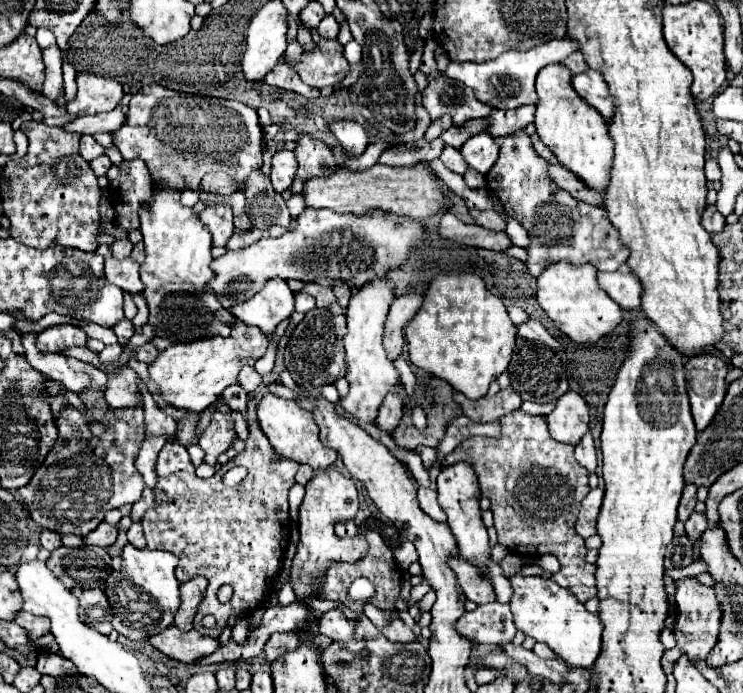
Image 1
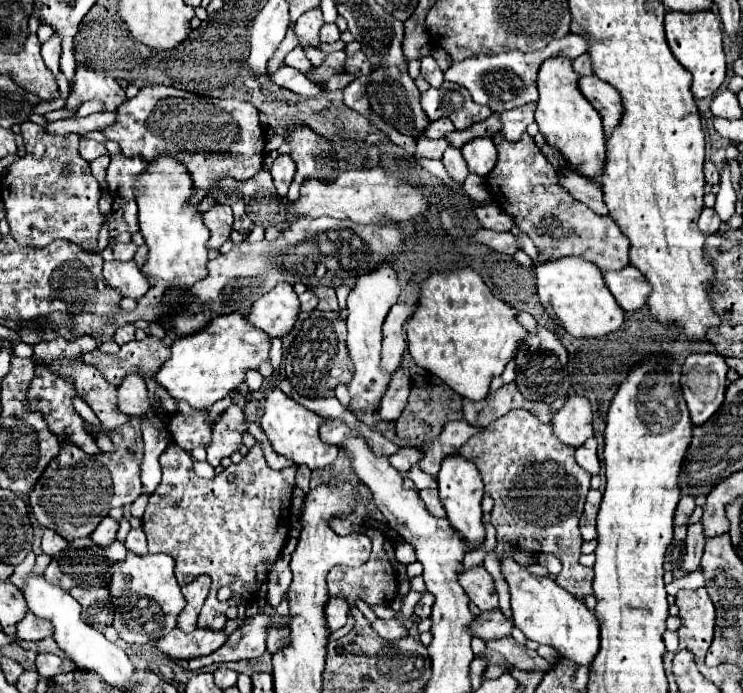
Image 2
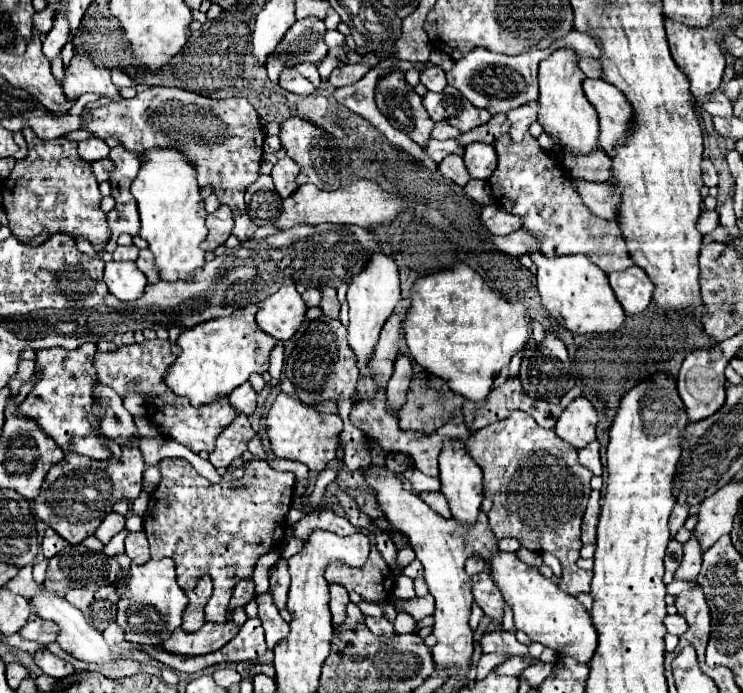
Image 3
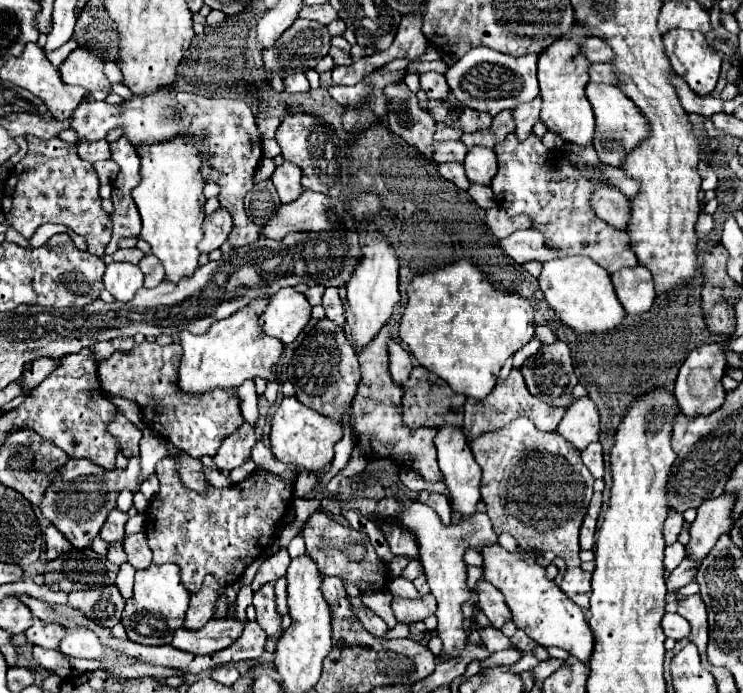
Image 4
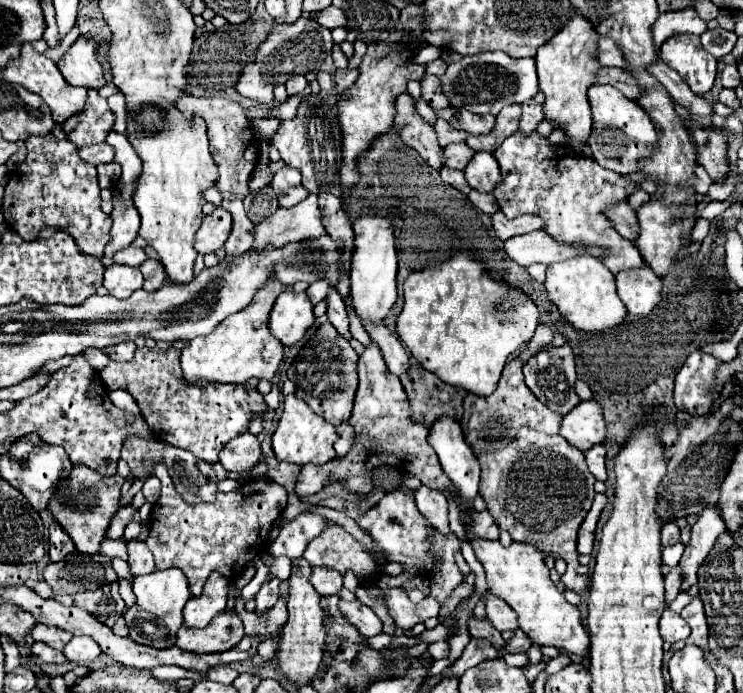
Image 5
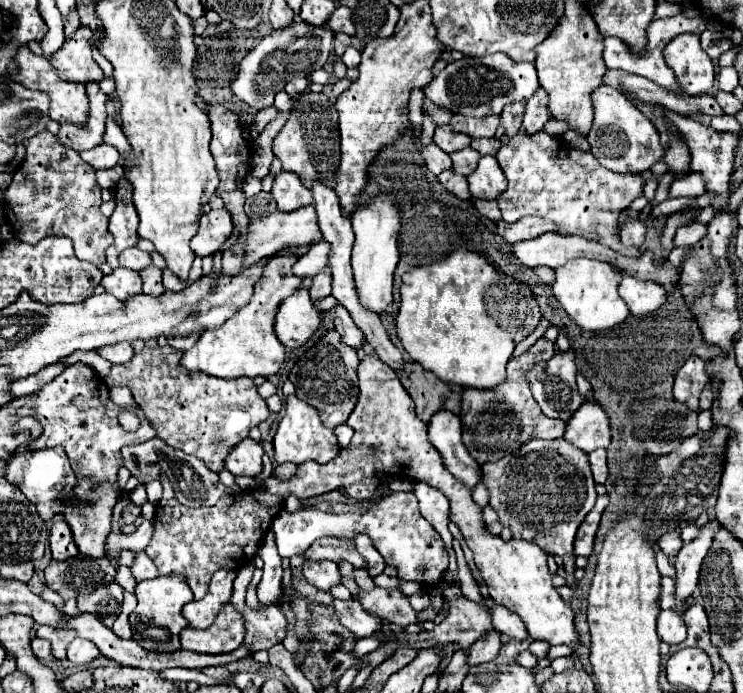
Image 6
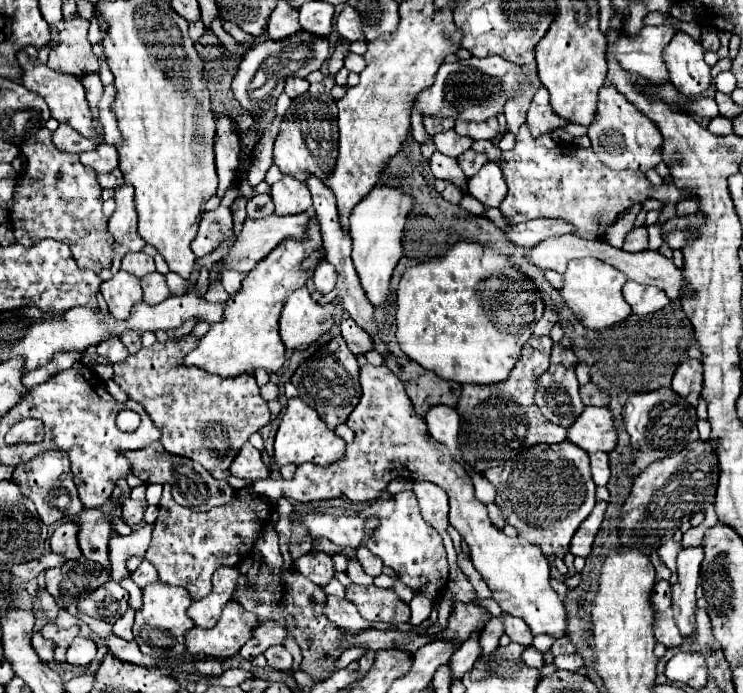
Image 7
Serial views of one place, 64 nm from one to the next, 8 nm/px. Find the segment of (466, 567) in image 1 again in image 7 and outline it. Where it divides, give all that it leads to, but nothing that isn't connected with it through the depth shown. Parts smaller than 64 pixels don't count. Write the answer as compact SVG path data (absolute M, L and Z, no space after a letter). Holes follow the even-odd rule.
M502 614L504 618L504 626L506 626L506 634L510 636L512 642L518 642L522 646L532 646L532 640L534 640L534 634L530 632L530 628L526 626L524 620L520 618L514 618L514 616L508 616L508 614Z

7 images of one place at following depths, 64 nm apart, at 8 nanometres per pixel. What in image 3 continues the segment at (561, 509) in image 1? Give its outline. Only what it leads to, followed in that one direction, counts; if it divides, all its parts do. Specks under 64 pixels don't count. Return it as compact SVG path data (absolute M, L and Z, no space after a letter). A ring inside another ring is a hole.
M512 412L510 418L494 422L478 432L474 432L466 440L468 454L476 460L476 464L484 472L484 496L492 500L492 510L488 512L490 526L494 536L500 538L516 538L526 550L532 552L550 552L554 554L560 564L562 564L562 578L560 578L560 588L568 592L570 596L578 596L582 592L590 592L590 580L592 572L578 568L578 558L580 558L580 524L582 516L590 498L590 478L592 472L584 468L578 462L578 452L574 446L564 442L562 438L556 436L554 430L540 428L532 416L526 412Z

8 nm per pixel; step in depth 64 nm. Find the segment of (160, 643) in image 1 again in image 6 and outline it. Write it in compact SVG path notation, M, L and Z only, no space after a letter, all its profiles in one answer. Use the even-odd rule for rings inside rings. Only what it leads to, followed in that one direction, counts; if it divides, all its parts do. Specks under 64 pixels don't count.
M228 602L218 614L216 622L206 628L184 628L180 634L180 642L184 650L200 652L200 654L228 654L242 646L246 634L244 616Z

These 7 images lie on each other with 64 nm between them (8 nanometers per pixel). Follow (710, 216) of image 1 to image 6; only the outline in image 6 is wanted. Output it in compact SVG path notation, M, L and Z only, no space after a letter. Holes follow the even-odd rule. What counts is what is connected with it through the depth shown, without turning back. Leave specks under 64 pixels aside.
M690 224L690 226L680 226L676 236L674 236L674 246L694 246L706 236L706 226L704 224Z

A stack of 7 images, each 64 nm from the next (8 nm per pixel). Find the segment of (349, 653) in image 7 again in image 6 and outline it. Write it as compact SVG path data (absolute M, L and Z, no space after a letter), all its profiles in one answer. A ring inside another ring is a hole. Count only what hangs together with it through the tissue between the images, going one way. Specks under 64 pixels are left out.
M372 635L370 637L366 637L366 638L362 638L358 640L354 648L350 650L350 654L352 654L354 658L360 658L361 656L364 656L374 651L375 649L377 649L378 647L382 645L383 643L380 642L380 640L376 638L376 636Z

